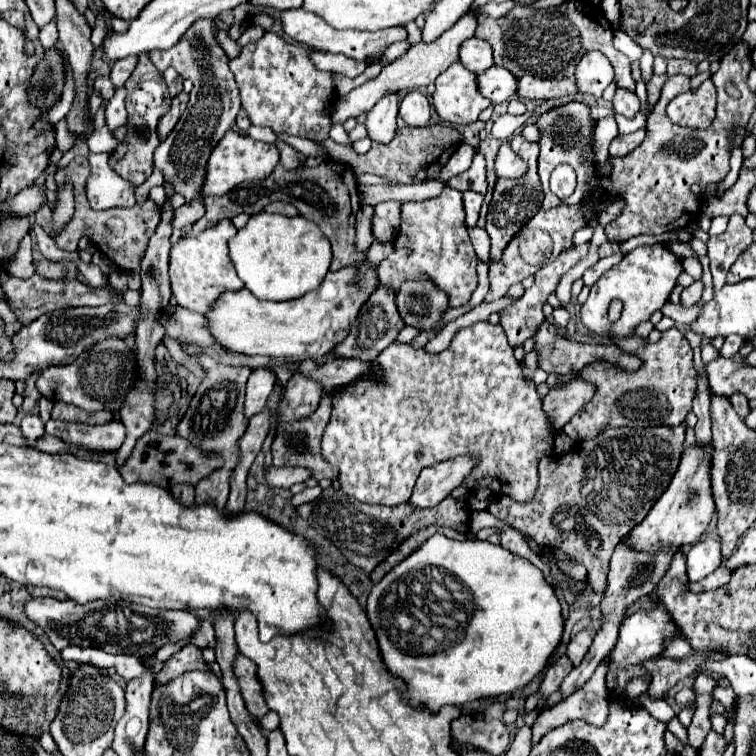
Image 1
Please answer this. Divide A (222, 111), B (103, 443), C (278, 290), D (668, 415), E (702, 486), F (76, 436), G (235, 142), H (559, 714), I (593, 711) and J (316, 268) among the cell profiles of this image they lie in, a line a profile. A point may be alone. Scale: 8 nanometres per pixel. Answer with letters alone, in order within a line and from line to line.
A
B F
C J
D
E
G
H I

